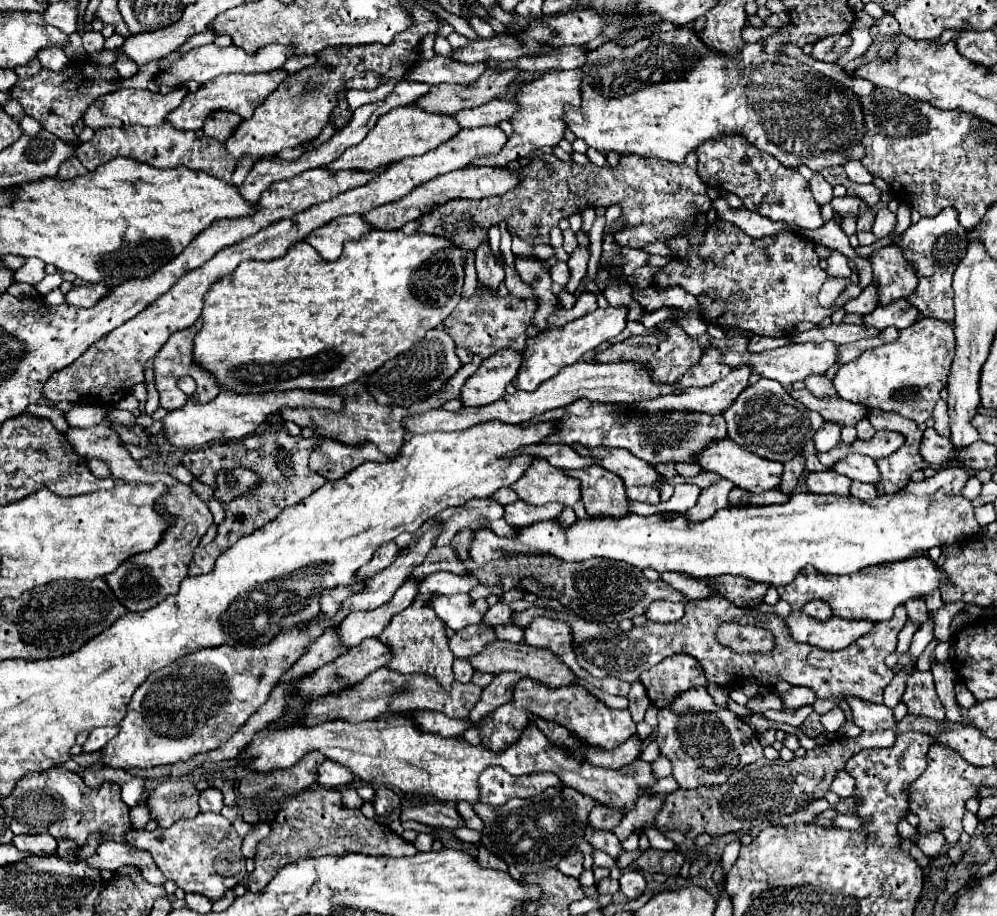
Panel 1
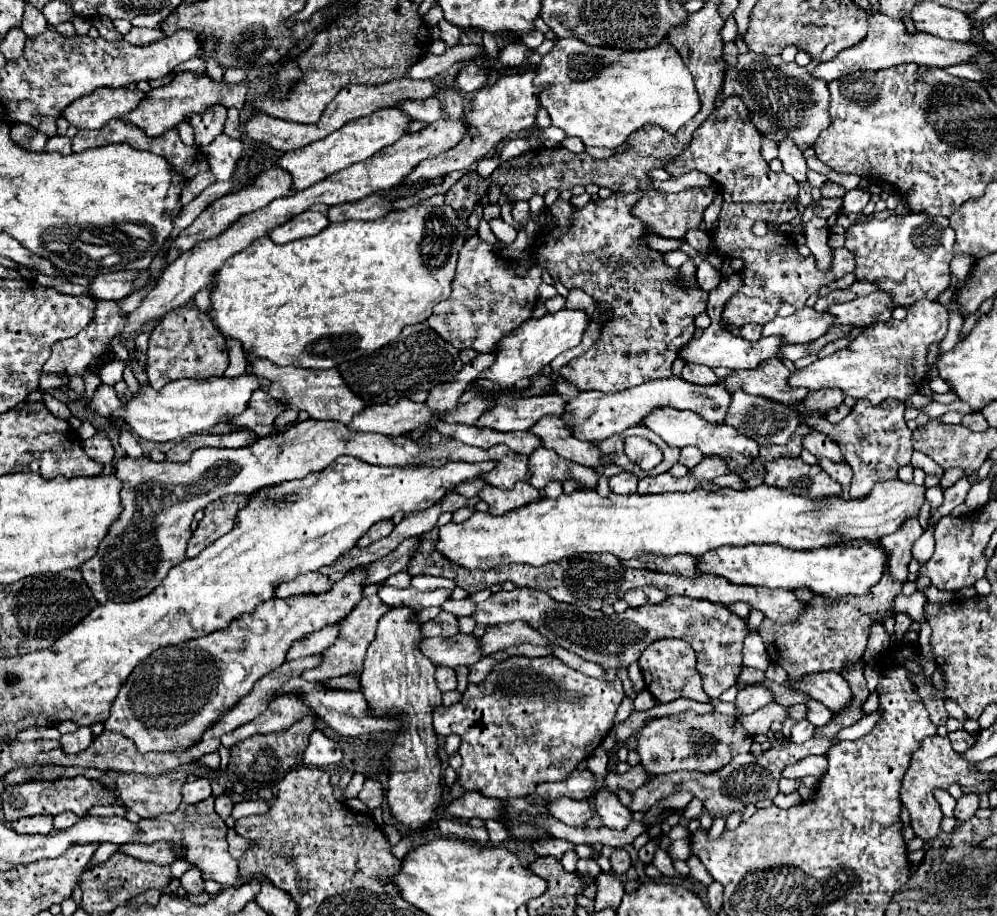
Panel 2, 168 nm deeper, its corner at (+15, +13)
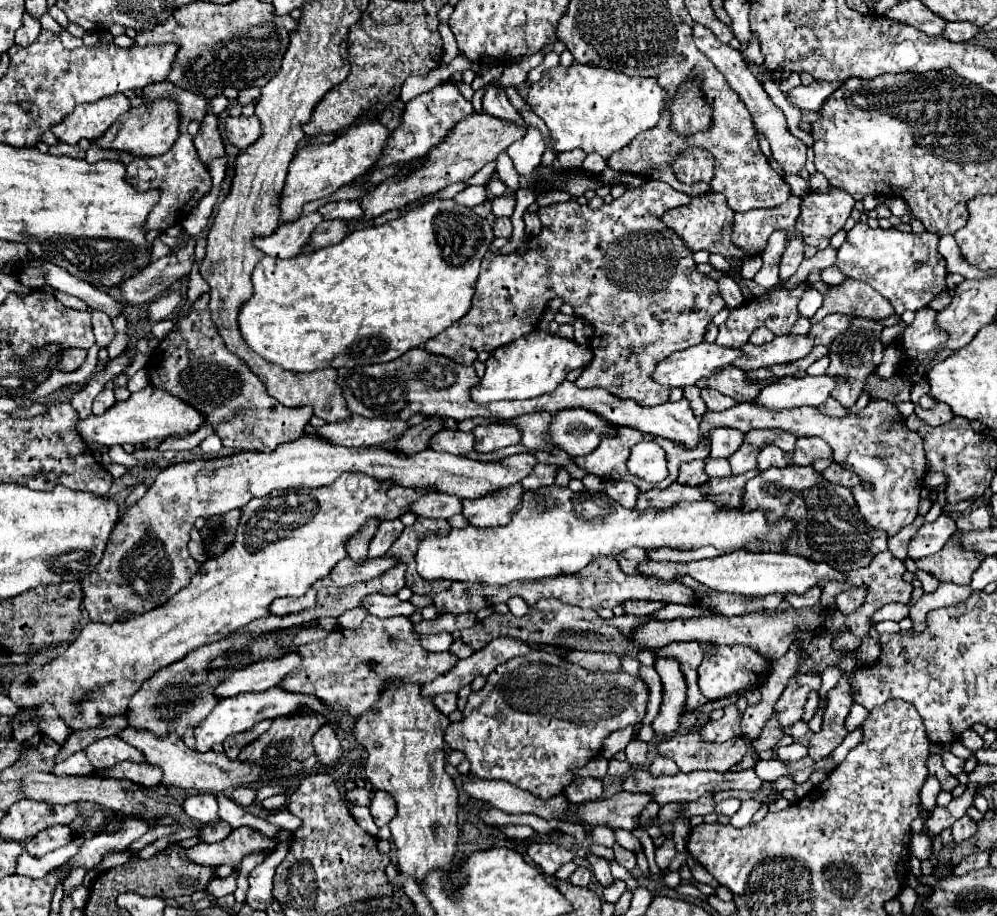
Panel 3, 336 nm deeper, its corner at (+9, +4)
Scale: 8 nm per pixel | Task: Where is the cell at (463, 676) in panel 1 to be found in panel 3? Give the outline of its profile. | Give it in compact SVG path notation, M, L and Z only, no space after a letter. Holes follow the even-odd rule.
M438 694L434 696L434 702L432 702L442 714L450 714L456 710L456 694Z

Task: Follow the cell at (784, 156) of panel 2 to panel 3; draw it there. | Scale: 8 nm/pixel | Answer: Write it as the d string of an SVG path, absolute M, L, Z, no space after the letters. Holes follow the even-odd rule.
M694 24L694 28L692 28L692 38L694 38L698 50L700 50L702 54L706 54L706 56L714 62L714 66L726 76L726 80L730 82L730 86L732 86L732 88L738 92L738 96L744 100L746 108L750 110L750 114L752 114L752 118L754 118L756 128L766 134L766 138L768 138L768 142L770 142L770 148L772 148L772 156L774 156L776 162L782 166L782 170L784 170L784 172L798 174L798 170L800 170L800 168L804 166L804 162L806 162L806 146L804 146L798 138L794 138L794 136L788 132L788 128L786 128L786 118L784 118L782 110L772 104L772 100L768 98L768 94L764 92L764 88L760 86L760 82L758 82L758 80L752 76L752 72L748 70L748 66L746 66L746 62L742 60L740 52L734 50L732 46L722 44L722 42L712 34L712 30L708 30L708 28L702 26L702 24Z

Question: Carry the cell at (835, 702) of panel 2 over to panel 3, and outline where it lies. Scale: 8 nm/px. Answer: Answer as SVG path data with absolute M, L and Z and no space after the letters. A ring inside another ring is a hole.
M796 674L788 680L786 690L778 698L778 704L774 704L774 712L778 716L780 726L792 726L800 720L806 704L806 696L810 690L820 688L820 674Z

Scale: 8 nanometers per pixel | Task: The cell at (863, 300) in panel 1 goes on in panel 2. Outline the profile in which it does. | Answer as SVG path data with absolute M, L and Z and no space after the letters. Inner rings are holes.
M928 213L890 215L884 221L870 219L852 225L846 231L848 251L856 257L856 281L870 281L880 291L892 293L896 305L914 305L920 299L938 301L950 287L948 261L954 257L954 231L948 217L932 217Z

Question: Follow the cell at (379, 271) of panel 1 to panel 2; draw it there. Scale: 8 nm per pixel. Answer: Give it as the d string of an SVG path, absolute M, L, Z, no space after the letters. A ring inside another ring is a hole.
M442 205L442 207L434 207L434 209L408 207L404 211L392 211L386 217L376 219L376 221L332 223L332 225L328 225L328 229L324 229L324 233L318 233L316 237L290 241L284 245L270 241L270 237L262 237L262 239L256 239L244 251L226 259L224 267L214 277L214 283L210 289L212 309L206 315L220 329L220 333L224 337L240 341L246 355L256 355L260 359L268 359L274 365L294 365L294 367L302 367L302 369L332 369L344 361L354 361L356 357L374 353L376 349L380 349L386 343L390 343L392 339L396 339L406 325L422 323L432 315L432 307L450 295L450 283L454 277L458 251L462 249L462 245L466 241L466 237L464 237L466 229L468 229L468 223L458 221L456 211L450 209L448 205Z

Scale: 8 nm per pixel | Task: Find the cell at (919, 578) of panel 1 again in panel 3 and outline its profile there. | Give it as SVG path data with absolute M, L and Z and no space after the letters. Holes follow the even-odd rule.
M736 550L732 554L724 554L712 560L696 560L696 562L644 562L638 566L640 574L646 578L656 578L662 582L678 580L680 576L690 576L704 586L730 592L730 594L746 594L746 596L768 596L774 592L780 594L804 594L810 586L828 582L828 580L844 580L846 576L826 562L810 562L808 558L786 554L786 552L744 552Z

